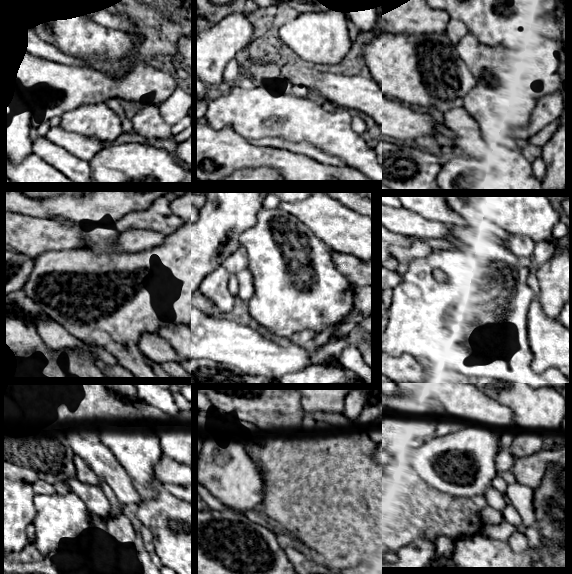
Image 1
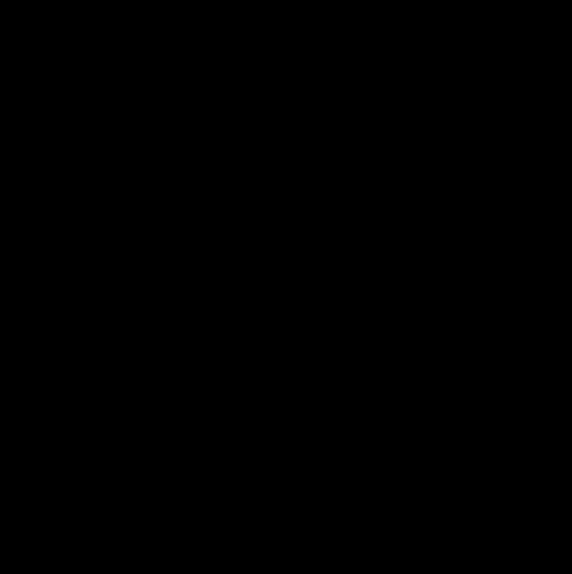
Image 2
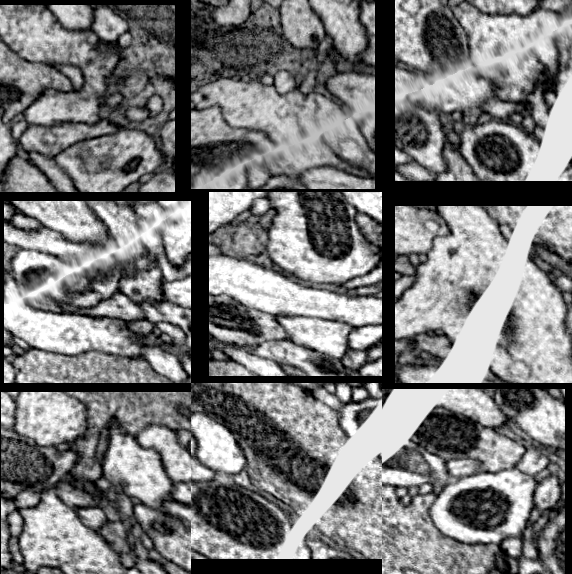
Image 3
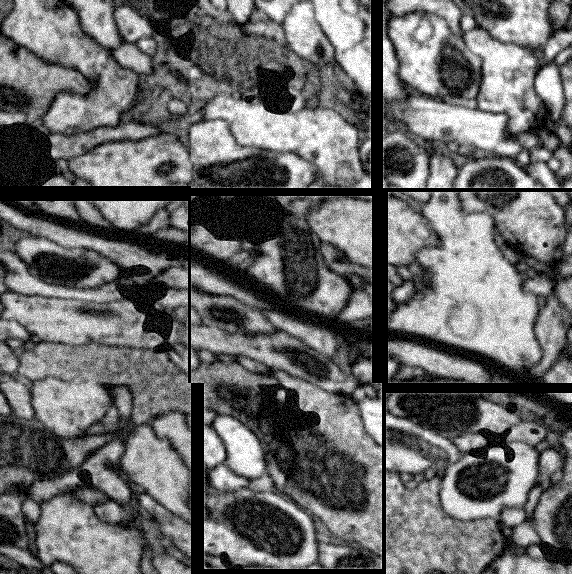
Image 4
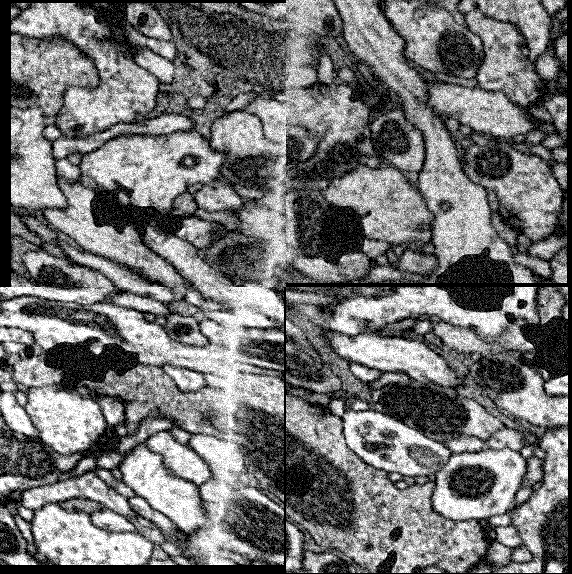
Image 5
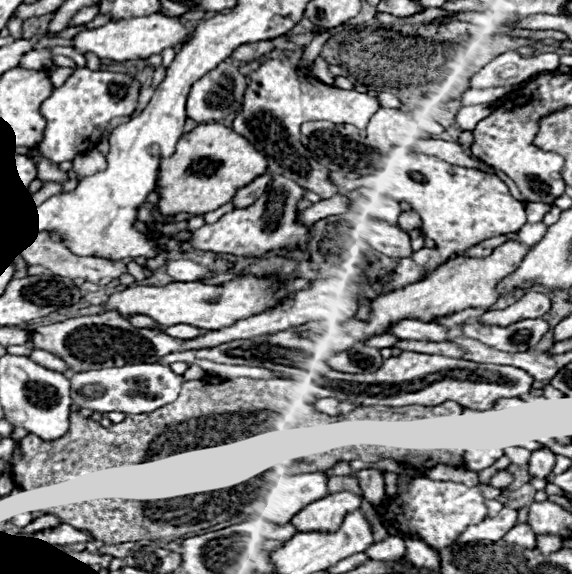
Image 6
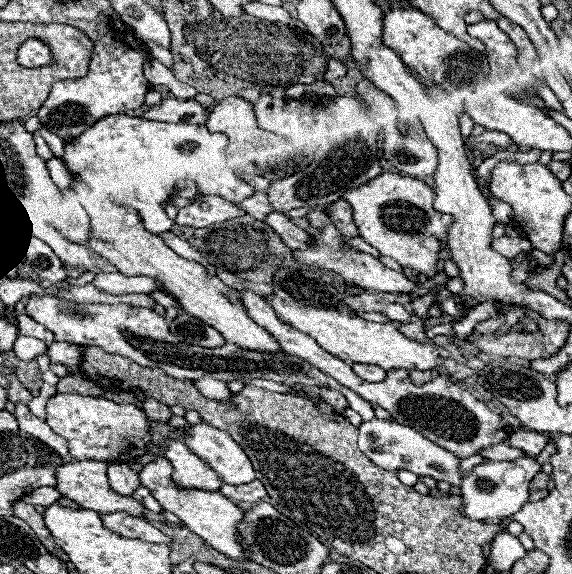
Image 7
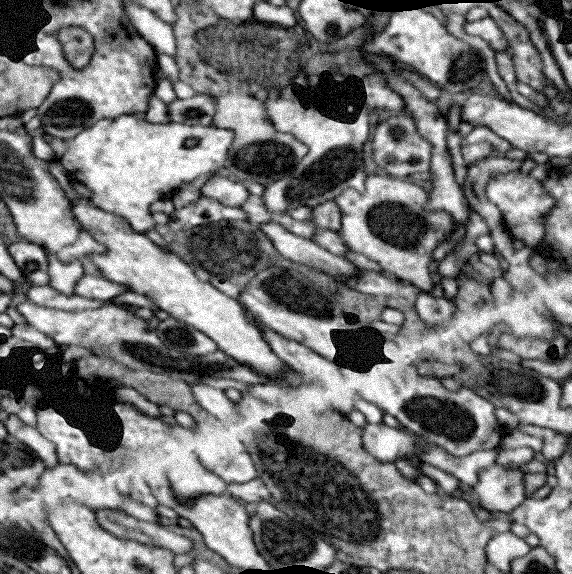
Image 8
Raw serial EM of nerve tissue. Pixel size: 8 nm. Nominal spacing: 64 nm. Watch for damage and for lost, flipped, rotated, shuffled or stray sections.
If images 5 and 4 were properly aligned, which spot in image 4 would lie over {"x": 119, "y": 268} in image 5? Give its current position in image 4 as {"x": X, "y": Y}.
{"x": 113, "y": 250}

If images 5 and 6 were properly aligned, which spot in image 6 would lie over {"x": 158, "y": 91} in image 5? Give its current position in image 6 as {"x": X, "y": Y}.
{"x": 473, "y": 133}

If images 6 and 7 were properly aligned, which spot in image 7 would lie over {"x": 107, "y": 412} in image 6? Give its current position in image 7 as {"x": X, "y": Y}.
{"x": 417, "y": 481}

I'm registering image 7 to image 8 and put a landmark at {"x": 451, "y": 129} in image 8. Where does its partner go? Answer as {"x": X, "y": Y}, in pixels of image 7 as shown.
{"x": 462, "y": 124}

